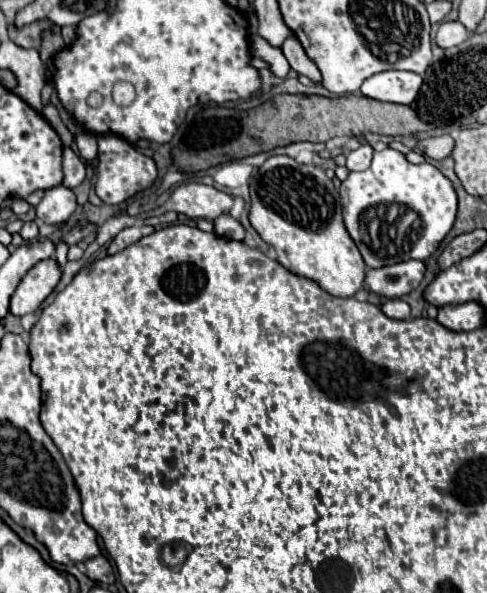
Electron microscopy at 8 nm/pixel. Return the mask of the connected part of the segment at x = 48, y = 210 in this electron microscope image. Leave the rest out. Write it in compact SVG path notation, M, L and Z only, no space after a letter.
M57 185L57 187L45 191L41 203L35 207L35 213L45 223L61 225L71 217L75 207L77 207L75 193L71 189L67 189L65 185Z

